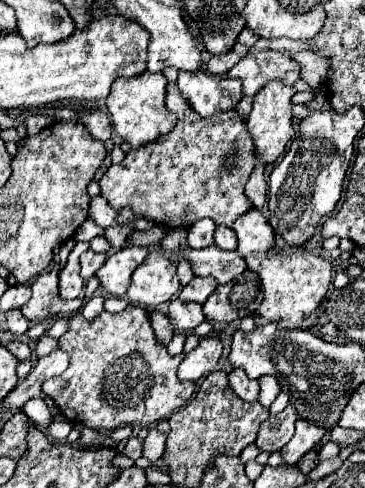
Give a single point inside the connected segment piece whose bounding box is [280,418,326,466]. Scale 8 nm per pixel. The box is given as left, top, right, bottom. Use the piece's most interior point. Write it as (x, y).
(307, 433)

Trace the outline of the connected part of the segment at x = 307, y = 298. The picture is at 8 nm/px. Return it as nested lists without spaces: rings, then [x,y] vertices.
[[[288,246],[282,250],[274,248],[258,258],[248,256],[246,264],[250,270],[260,274],[264,288],[262,308],[256,312],[260,316],[258,324],[268,324],[272,320],[280,322],[284,328],[312,328],[316,324],[314,318],[320,310],[318,304],[324,300],[332,282],[332,264],[326,258],[302,246]]]

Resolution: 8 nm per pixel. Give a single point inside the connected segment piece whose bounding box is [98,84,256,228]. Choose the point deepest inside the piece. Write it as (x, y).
(181, 177)

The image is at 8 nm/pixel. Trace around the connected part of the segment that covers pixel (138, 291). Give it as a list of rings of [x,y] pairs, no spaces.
[[[150,250],[146,260],[136,268],[126,298],[134,306],[156,308],[170,300],[178,288],[180,280],[176,274],[176,262],[170,262],[162,250]]]

